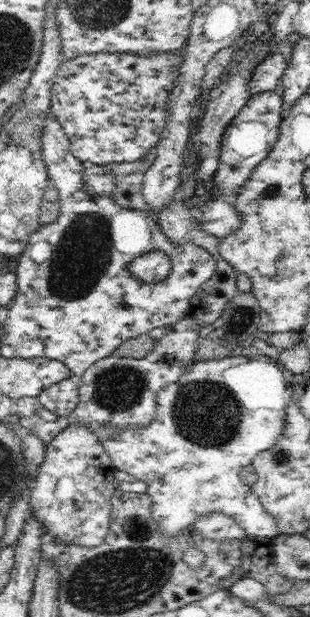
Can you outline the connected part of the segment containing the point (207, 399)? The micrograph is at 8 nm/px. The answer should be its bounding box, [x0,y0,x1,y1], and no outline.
[103,356,292,539]

